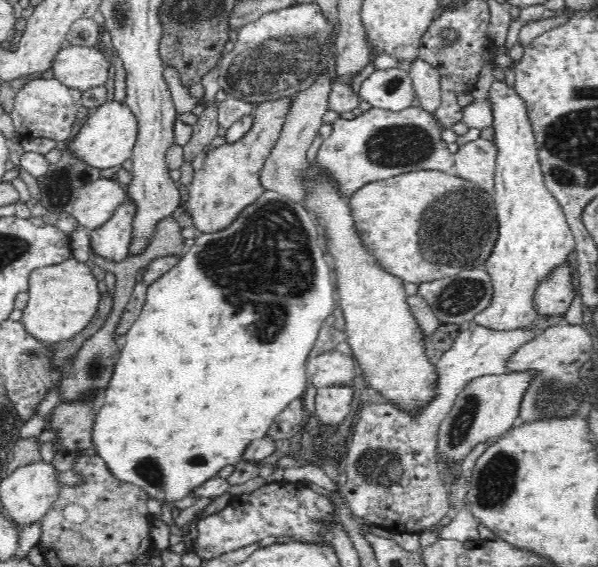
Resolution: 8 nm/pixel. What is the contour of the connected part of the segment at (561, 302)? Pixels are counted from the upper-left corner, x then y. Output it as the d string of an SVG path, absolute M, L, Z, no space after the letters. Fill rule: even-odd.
M568 259L560 268L553 272L550 280L546 280L537 288L534 301L538 305L538 316L550 313L564 313L574 301L574 288L572 285L572 265Z

